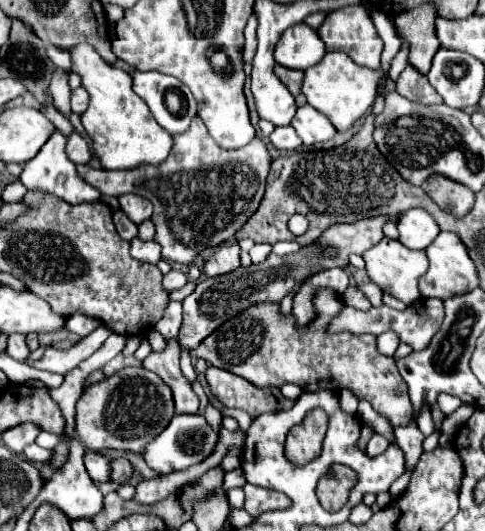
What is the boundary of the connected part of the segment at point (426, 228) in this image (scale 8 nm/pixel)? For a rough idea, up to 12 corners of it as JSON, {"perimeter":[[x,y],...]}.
{"perimeter":[[425,209],[401,213],[397,227],[405,247],[423,251],[441,233]]}

